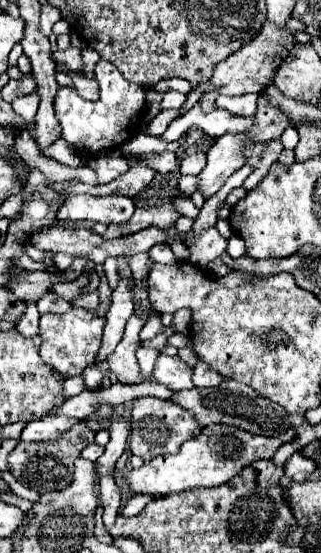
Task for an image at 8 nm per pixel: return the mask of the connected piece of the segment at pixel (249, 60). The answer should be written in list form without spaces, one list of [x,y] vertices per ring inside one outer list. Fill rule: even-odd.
[[[290,19],[284,27],[276,27],[274,23],[264,23],[262,31],[240,51],[232,53],[226,61],[214,67],[214,75],[210,83],[216,87],[216,93],[222,95],[246,95],[246,93],[262,93],[270,85],[270,75],[274,73],[274,55],[278,53],[276,47],[282,43],[294,43],[294,33],[304,31],[304,23],[300,19]]]

